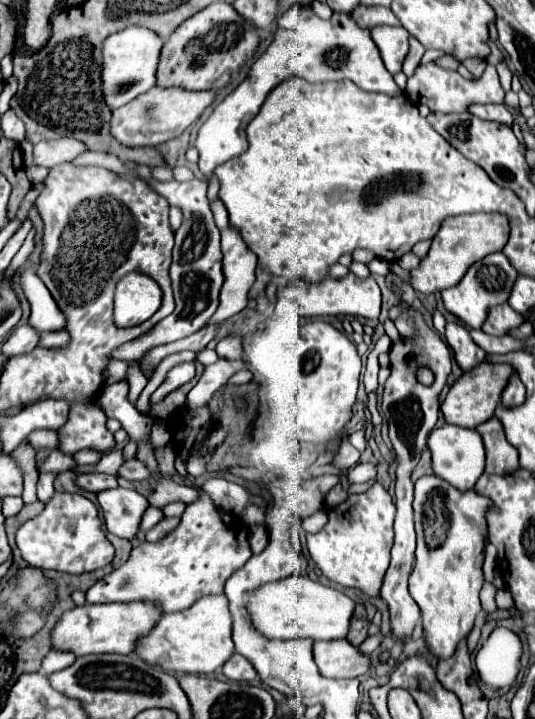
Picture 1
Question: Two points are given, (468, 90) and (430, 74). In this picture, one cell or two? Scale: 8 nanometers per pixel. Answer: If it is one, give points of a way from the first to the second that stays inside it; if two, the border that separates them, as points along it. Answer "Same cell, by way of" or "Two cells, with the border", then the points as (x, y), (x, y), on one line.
Same cell, by way of (469, 95), (452, 94)

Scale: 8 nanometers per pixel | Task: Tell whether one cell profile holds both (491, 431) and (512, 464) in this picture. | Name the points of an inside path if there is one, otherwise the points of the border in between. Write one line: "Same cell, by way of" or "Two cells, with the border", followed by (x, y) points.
Same cell, by way of (504, 448)

